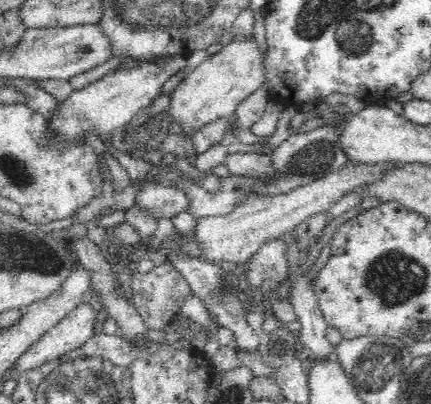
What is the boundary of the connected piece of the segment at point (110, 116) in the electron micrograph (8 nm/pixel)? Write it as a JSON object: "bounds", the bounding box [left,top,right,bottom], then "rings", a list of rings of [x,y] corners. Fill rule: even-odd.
{"bounds":[49,54,187,141],"rings":[[[176,54],[158,59],[139,59],[139,62],[138,67],[112,71],[95,83],[73,90],[64,101],[59,102],[59,112],[49,120],[51,127],[68,140],[84,141],[87,134],[111,137],[116,127],[128,123],[140,109],[148,107],[162,93],[162,85],[170,77],[182,73],[187,65],[187,56]]]}

